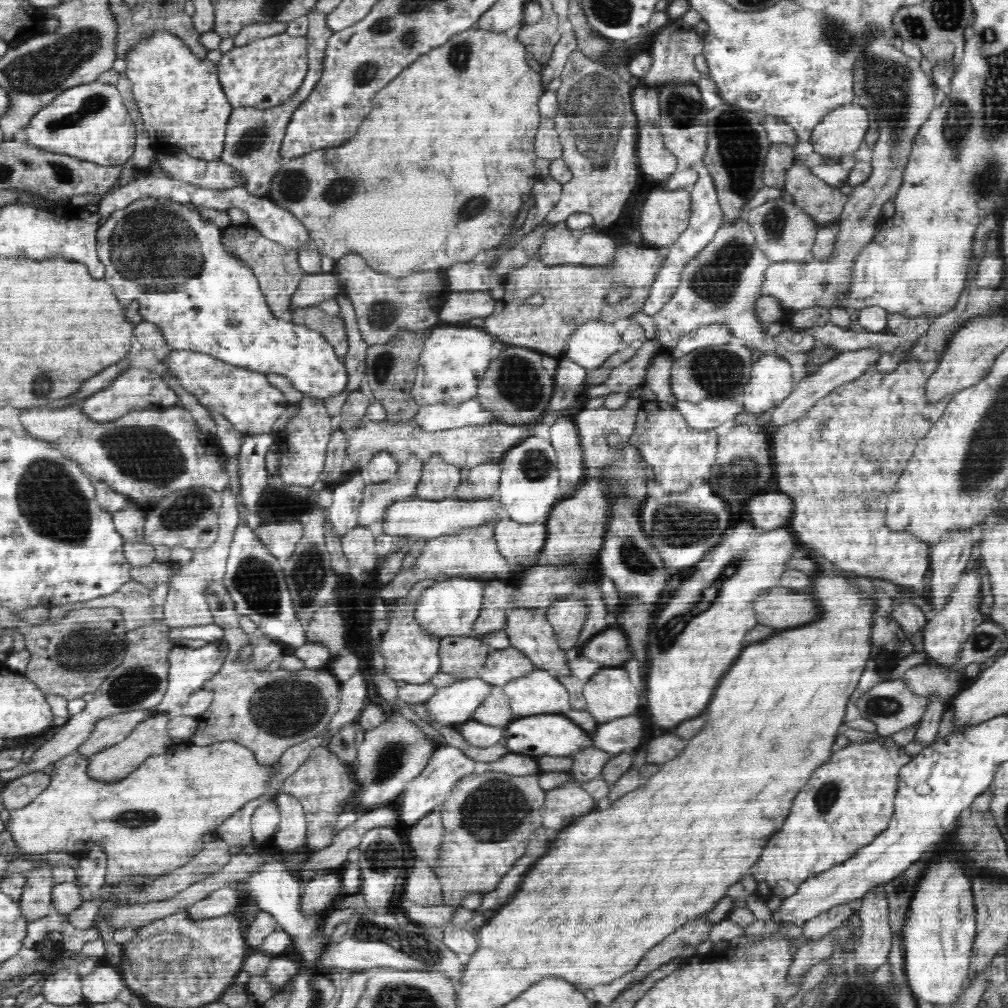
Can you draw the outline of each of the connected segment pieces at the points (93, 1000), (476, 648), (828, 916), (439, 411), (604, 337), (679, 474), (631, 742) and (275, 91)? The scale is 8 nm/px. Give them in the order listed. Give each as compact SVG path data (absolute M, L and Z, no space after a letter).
M99 963L81 980L85 1002L92 1005L112 1002L124 990L124 986L120 971L107 963Z
M446 636L440 639L440 672L456 681L479 678L492 649L479 637Z
M846 903L834 906L834 908L804 923L801 926L801 935L804 936L804 940L816 940L822 938L822 936L826 936L826 934L832 932L834 929L840 928L843 920L854 914L853 905L853 903Z
M477 397L466 400L456 407L434 404L420 408L414 416L415 424L430 432L468 425L485 425L496 422L493 414L482 408Z
M586 320L568 338L564 355L590 372L620 350L620 339L614 323Z
M648 402L638 411L636 428L629 444L637 448L647 462L651 477L666 491L684 492L692 482L704 482L711 476L716 462L719 437L715 428L696 430L688 426L683 414L674 408L656 408L656 402Z
M634 714L600 723L592 740L594 747L614 756L617 753L636 750L642 742L642 736L642 718Z
M285 32L233 47L217 63L220 84L233 107L256 106L274 108L292 98L308 72L308 43L304 36L290 36Z

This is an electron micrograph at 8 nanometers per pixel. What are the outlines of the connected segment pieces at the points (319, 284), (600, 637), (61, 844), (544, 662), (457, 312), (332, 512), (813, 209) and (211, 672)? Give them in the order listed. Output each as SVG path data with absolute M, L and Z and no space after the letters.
M320 272L320 274L305 274L292 295L291 303L287 314L282 318L292 322L290 313L292 309L317 306L320 302L334 299L340 293L336 275L332 272Z
M620 630L597 633L579 652L601 667L621 667L631 658L627 638Z
M221 741L220 743L210 744L209 746L202 747L193 745L191 743L183 744L182 746L173 747L167 753L150 756L144 760L142 764L130 775L125 776L123 779L117 780L114 783L105 783L104 781L91 779L88 777L87 768L89 764L88 757L80 756L78 749L64 758L60 758L58 763L54 764L54 773L51 774L50 784L36 797L32 802L24 805L22 808L14 808L12 811L12 818L10 818L10 834L16 841L17 847L21 852L26 854L44 854L47 852L71 852L76 858L82 859L83 856L90 850L92 846L99 842L101 848L105 850L107 856L107 872L105 877L106 884L118 884L128 878L134 876L164 876L171 870L176 870L192 860L201 850L204 850L206 842L202 840L206 834L218 830L218 826L230 818L234 812L238 812L250 800L258 799L261 794L267 789L267 782L271 776L277 771L279 762L272 764L272 766L262 766L258 764L255 759L255 754L252 750L238 745L234 741Z
M512 608L507 614L508 624L505 628L510 645L523 652L537 669L546 670L552 677L568 677L571 674L570 668L566 664L566 653L557 644L552 626L548 623L547 612L536 609Z
M487 291L452 292L440 308L440 320L452 324L465 324L472 318L487 317L494 312L496 299Z
M356 470L346 482L333 489L333 502L328 508L328 517L332 523L332 529L341 538L350 528L357 527L358 506L362 502L362 492L366 488L366 482Z
M795 163L785 172L784 189L820 227L835 225L847 202L838 188L828 186L810 168Z
M224 640L212 642L202 648L186 648L175 646L167 652L169 675L168 686L160 704L154 708L155 713L170 713L172 717L181 714L180 710L188 696L202 688L208 680L211 680L221 669L225 662L226 648Z

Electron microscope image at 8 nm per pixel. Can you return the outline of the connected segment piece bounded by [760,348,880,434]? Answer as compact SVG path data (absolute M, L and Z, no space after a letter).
M860 348L860 350L854 350L854 352L842 352L838 356L825 362L820 368L810 374L810 376L804 377L792 394L783 400L780 406L773 409L772 418L766 425L760 424L764 430L768 427L769 434L771 430L776 430L778 426L782 424L790 424L792 420L800 420L800 417L804 416L804 412L808 412L809 408L812 408L817 401L825 398L834 389L837 389L842 383L846 384L860 378L873 363L878 360L880 356L879 352L873 348Z

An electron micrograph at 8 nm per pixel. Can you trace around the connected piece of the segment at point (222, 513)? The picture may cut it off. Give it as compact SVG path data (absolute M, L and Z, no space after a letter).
M230 485L222 491L221 508L219 511L219 534L216 542L209 545L206 552L196 551L192 564L182 566L180 572L174 570L172 578L168 580L169 593L166 602L163 605L163 620L170 628L186 628L188 626L207 626L213 624L208 602L205 600L206 586L210 582L222 580L224 578L224 570L226 570L226 560L228 560L228 550L234 538L234 532L240 524L240 513L236 507L236 499L232 495Z

